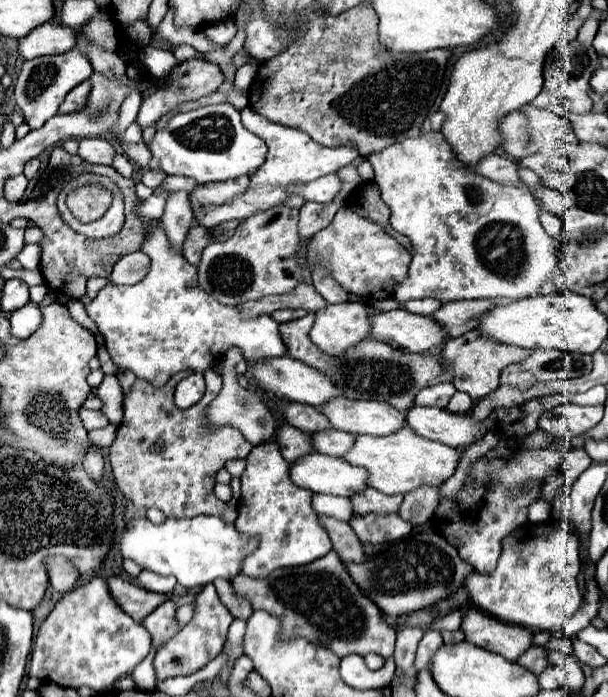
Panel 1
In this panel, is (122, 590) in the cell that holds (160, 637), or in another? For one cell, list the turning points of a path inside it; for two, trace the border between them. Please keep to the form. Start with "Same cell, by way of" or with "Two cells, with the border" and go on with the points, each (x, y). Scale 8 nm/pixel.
Two cells, with the border (142, 624), (142, 621), (154, 609), (156, 609), (156, 607), (159, 607), (162, 603), (171, 600)

